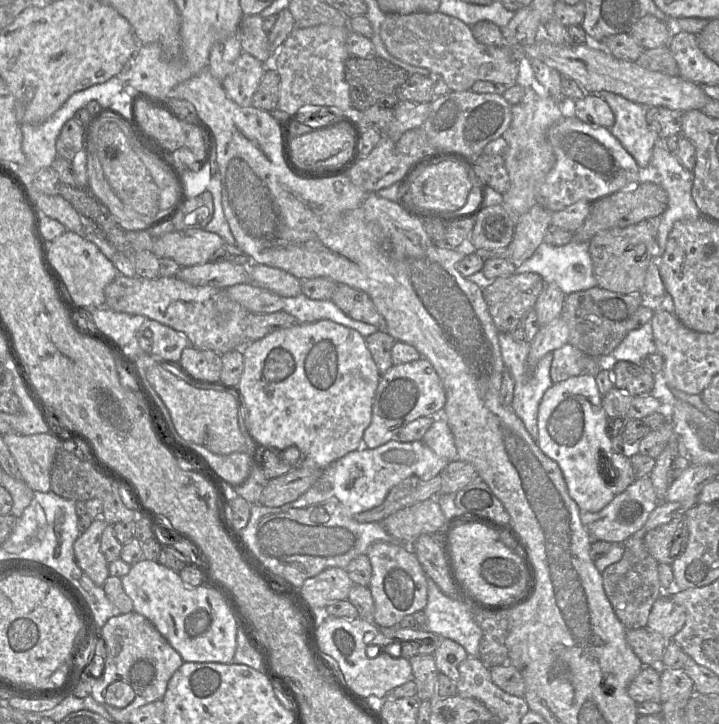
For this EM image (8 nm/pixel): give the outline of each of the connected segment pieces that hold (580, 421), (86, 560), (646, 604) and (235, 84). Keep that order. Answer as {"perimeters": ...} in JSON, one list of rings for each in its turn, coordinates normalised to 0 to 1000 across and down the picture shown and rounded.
{"perimeters":[[[[808,517],[801,521],[794,521],[783,528],[777,528],[773,530],[768,530],[768,533],[757,543],[754,552],[751,555],[750,564],[748,564],[748,575],[747,575],[747,588],[748,588],[748,606],[747,606],[747,615],[750,620],[765,634],[772,637],[786,663],[790,681],[793,686],[801,693],[807,704],[816,706],[816,707],[832,707],[836,703],[839,703],[844,696],[847,696],[853,688],[855,686],[851,675],[850,675],[850,667],[857,666],[850,662],[851,652],[854,651],[848,642],[844,640],[844,630],[847,626],[851,626],[851,606],[846,604],[843,599],[843,587],[844,587],[844,573],[837,562],[837,546],[834,544],[829,525],[828,525],[828,517]]],[[[142,714],[134,715],[103,749],[106,778],[134,808],[140,811],[153,796],[152,778],[139,758],[140,740],[150,725]]],[[[883,736],[876,740],[868,750],[868,764],[865,771],[846,782],[837,790],[840,816],[865,862],[873,870],[896,867],[900,865],[901,854],[912,829],[921,822],[917,802],[915,782],[917,778],[903,765],[896,747],[896,738]]],[[[337,72],[325,87],[323,99],[309,110],[316,133],[334,146],[349,146],[369,97],[366,86]]]]}

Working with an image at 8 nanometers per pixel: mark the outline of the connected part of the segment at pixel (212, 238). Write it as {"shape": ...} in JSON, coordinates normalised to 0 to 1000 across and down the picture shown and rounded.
{"shape":[[[271,315],[260,319],[239,319],[224,327],[214,329],[211,349],[221,358],[238,356],[252,369],[287,365],[296,351],[312,338],[313,333],[303,323]]]}

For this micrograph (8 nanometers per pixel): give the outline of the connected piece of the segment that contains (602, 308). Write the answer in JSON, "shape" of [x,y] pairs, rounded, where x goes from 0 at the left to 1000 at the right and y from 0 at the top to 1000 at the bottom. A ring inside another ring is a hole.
{"shape":[[[829,395],[787,407],[780,436],[790,450],[790,475],[825,496],[850,497],[851,486],[883,453],[883,432],[892,423],[892,406],[864,406]]]}

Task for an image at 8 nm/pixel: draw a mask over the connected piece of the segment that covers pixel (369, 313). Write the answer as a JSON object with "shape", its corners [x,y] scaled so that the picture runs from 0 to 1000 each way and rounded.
{"shape":[[[470,392],[460,414],[491,442],[534,456],[534,439],[508,403],[480,392]]]}

